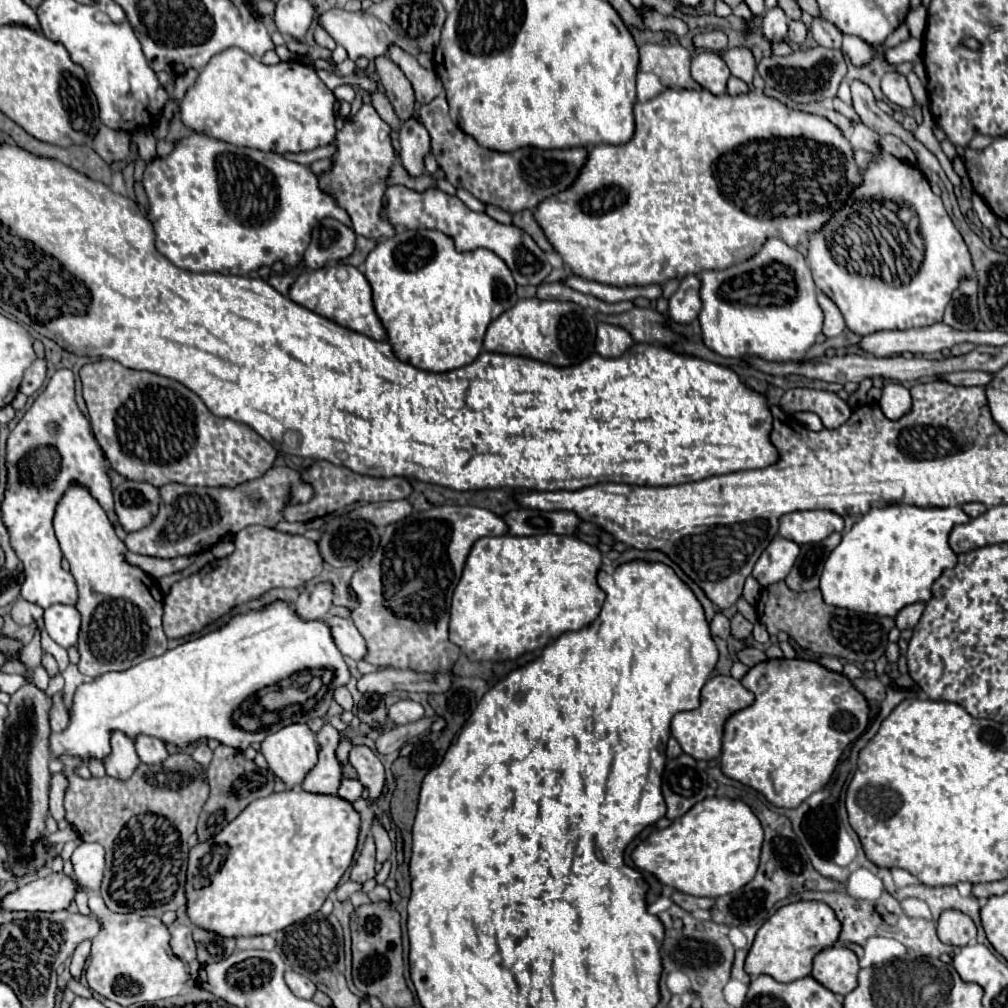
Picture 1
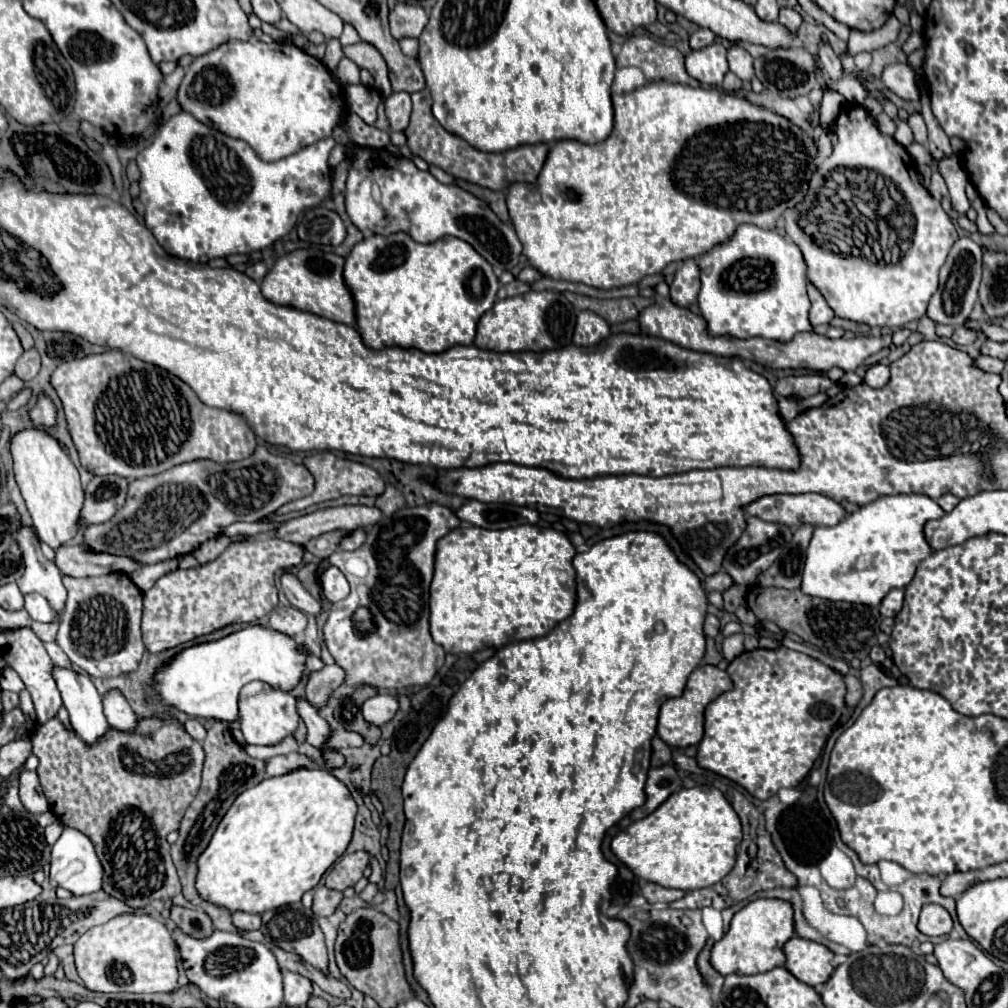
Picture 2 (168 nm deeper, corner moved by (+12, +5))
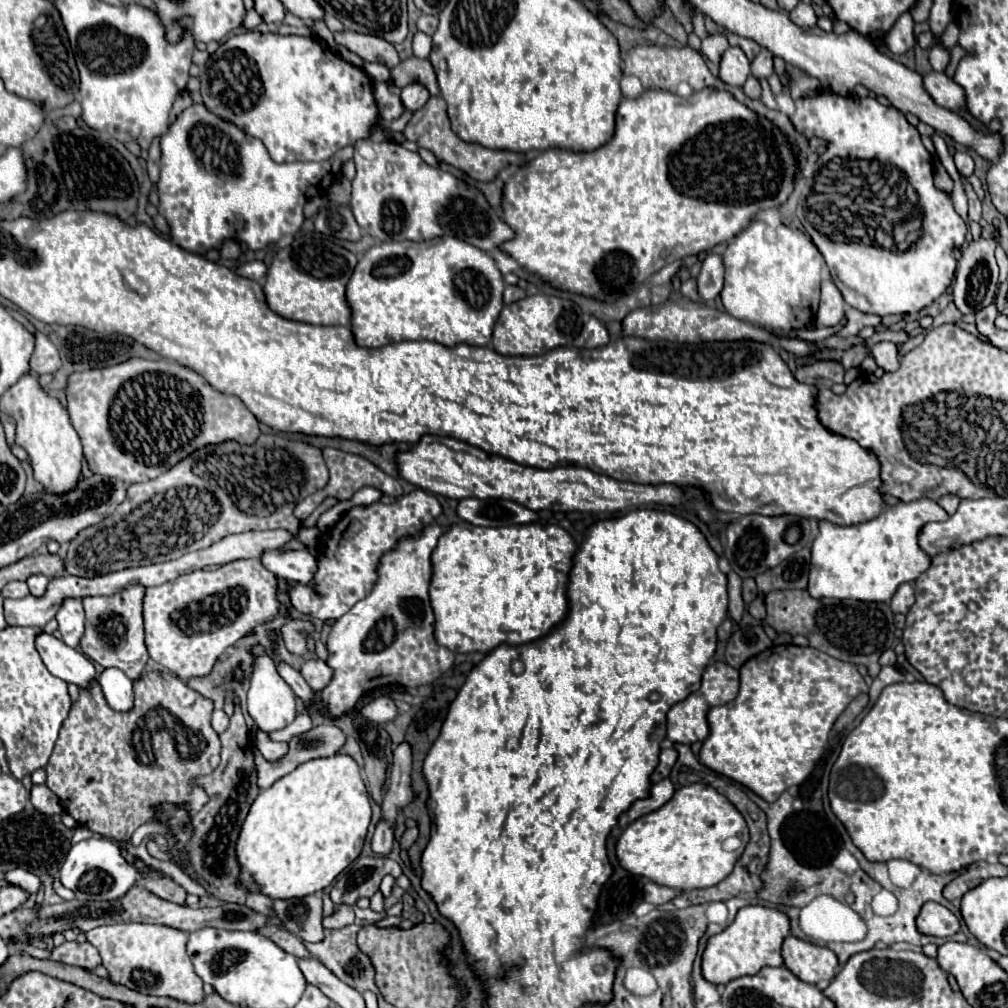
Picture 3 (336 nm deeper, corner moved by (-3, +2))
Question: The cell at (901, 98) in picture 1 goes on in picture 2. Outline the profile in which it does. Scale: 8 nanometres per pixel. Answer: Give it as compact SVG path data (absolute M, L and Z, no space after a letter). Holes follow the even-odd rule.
M891 64L885 68L881 82L905 100L919 100L919 88L915 82L915 70L909 64Z

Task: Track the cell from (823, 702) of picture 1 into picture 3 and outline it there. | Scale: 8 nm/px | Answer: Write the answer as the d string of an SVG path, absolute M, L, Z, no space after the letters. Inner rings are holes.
M778 645L766 649L740 667L740 693L736 699L708 711L710 735L702 743L700 763L742 783L768 803L774 803L788 787L804 783L804 779L814 771L816 763L824 755L836 719L856 695L866 691L868 685L854 663L842 663L814 647Z

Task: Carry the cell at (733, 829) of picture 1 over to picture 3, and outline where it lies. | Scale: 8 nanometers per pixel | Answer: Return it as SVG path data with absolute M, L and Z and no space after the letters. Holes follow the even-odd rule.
M694 783L680 787L658 811L636 819L620 835L616 853L620 865L632 875L648 877L678 891L692 891L714 887L720 879L726 879L748 839L748 825L740 811L714 787Z

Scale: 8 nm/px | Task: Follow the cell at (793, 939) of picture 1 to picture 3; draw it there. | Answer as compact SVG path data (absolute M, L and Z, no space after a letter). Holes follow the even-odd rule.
M750 905L738 911L732 925L710 937L702 955L702 975L714 985L726 985L744 975L756 975L764 967L780 967L784 963L782 943L790 935L790 919L786 913L762 905Z

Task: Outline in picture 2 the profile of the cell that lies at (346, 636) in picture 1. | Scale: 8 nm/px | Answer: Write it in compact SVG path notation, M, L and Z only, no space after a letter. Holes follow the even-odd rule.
M281 572L281 588L283 588L287 600L295 608L299 608L303 612L311 612L315 616L321 612L321 604L303 588L303 584L299 582L295 572Z

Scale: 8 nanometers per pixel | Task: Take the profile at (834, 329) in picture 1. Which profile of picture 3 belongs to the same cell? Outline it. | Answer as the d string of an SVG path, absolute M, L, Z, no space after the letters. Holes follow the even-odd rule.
M830 277L822 281L822 299L816 313L816 323L824 327L836 327L844 319L844 299Z

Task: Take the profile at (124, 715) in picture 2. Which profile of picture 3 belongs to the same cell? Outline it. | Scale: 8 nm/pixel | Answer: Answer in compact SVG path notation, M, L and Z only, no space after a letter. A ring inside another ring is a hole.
M104 669L98 677L102 693L108 705L118 713L128 713L134 707L134 689L132 681L120 669Z

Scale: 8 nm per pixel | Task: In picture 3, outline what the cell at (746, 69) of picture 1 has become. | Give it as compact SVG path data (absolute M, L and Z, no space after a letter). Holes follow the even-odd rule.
M762 49L756 57L754 57L754 61L750 63L750 67L752 67L752 75L756 77L756 79L768 79L770 75L772 75L772 71L774 71L774 67L772 67L772 53L768 51L768 49Z

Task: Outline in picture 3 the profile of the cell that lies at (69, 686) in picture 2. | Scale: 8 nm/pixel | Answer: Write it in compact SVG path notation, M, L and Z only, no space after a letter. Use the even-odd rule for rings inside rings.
M38 635L36 649L48 671L62 681L74 683L78 689L90 689L98 681L98 673L92 661L78 649L72 649L64 641L56 639L54 635Z

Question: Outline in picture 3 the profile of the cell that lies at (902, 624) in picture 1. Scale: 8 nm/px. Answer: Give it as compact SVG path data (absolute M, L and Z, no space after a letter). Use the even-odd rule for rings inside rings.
M904 583L904 585L898 587L896 595L892 597L892 601L890 601L890 609L892 609L894 613L902 613L902 615L906 615L906 613L910 611L912 605L914 605L914 589L912 589L908 583Z

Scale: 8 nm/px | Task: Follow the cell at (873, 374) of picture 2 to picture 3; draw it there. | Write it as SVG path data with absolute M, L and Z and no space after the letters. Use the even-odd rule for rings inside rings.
M878 343L872 347L872 357L876 361L878 367L882 367L886 373L896 371L896 367L900 367L898 361L898 347L894 343Z

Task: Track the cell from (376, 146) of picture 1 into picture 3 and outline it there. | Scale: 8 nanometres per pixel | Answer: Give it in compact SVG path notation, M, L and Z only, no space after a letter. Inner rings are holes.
M374 83L374 99L378 105L380 117L390 123L392 119L398 119L404 111L404 105L400 101L400 89L394 83Z

